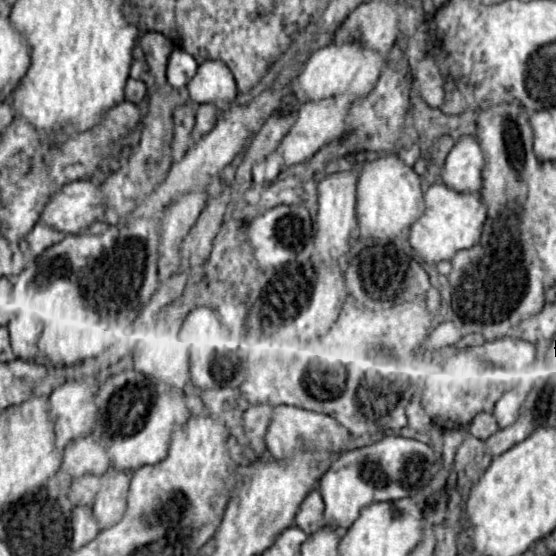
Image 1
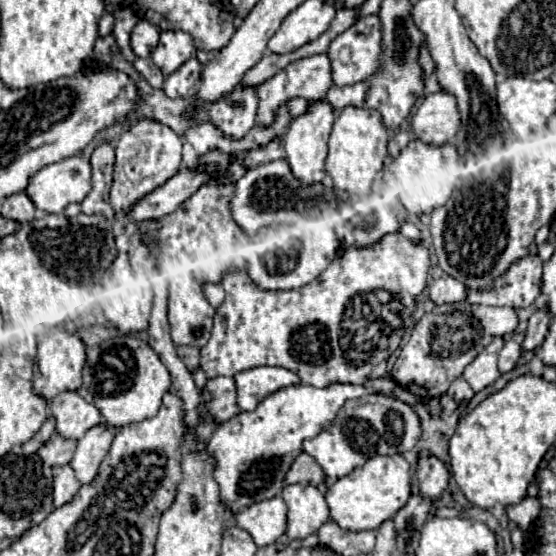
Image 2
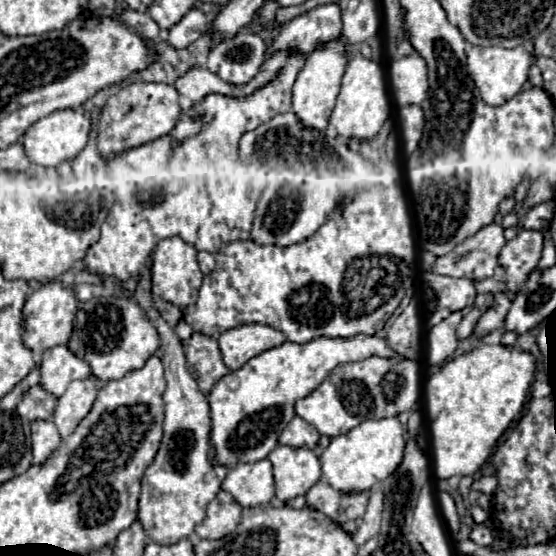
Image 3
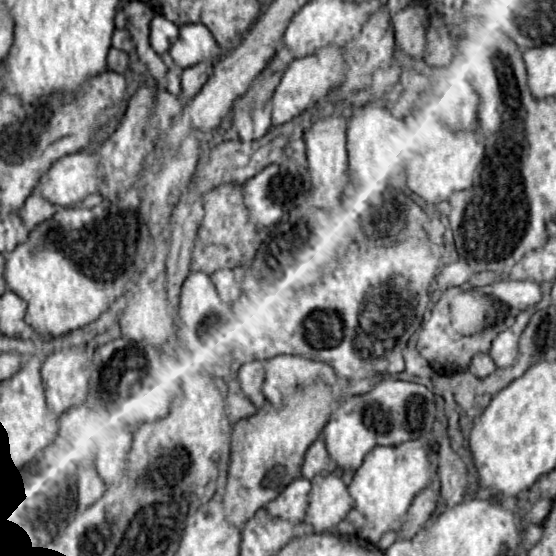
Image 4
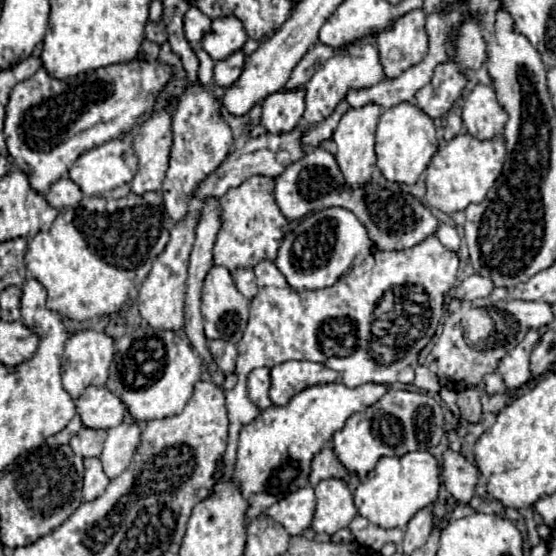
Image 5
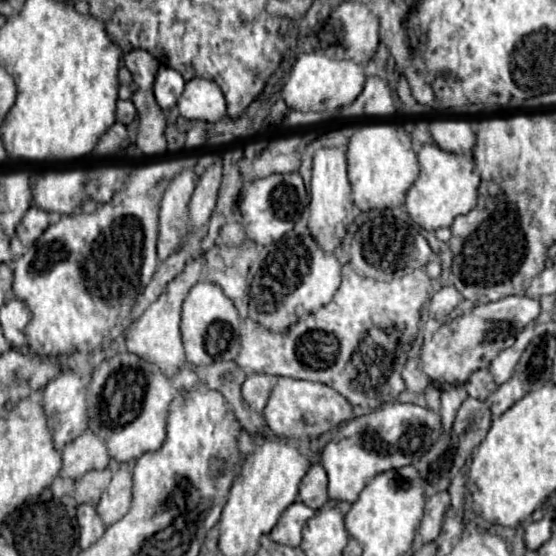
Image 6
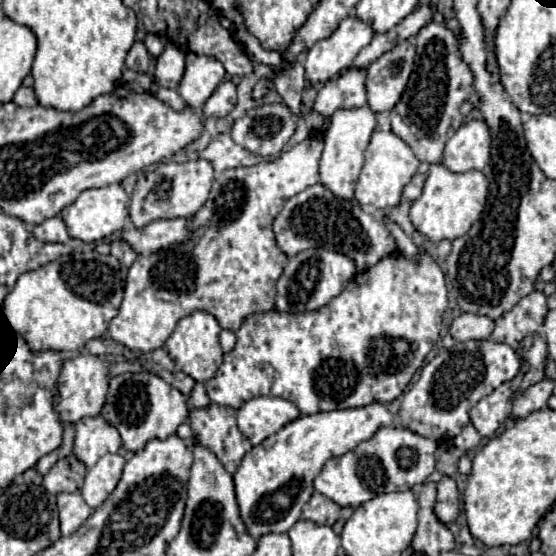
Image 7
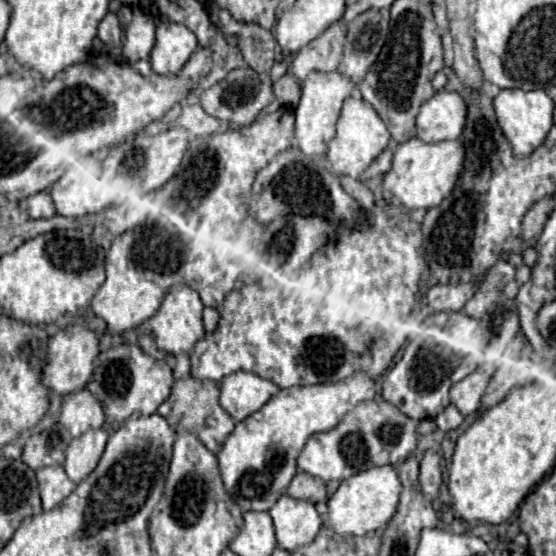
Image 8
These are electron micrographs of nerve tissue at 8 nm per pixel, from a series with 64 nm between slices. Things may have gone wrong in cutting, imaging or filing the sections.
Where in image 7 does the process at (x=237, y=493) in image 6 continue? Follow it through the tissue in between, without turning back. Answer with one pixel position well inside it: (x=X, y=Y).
(x=275, y=482)

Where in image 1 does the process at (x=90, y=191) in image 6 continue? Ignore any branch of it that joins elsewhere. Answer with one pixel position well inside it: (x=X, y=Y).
(x=152, y=162)

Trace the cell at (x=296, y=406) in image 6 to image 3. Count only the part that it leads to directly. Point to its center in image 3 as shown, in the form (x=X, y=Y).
(x=239, y=346)

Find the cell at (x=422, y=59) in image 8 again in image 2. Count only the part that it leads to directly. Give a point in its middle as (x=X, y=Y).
(x=394, y=90)

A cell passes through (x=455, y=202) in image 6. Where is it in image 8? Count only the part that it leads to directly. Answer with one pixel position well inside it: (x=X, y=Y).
(x=422, y=176)

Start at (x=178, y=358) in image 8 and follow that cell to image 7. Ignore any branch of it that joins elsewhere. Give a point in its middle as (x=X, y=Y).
(x=200, y=399)

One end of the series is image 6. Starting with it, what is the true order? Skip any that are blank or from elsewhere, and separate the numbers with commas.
6, 1, 4, 5, 2, 3, 7, 8

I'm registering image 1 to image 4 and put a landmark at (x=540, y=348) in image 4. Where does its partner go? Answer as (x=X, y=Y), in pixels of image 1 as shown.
(x=543, y=413)

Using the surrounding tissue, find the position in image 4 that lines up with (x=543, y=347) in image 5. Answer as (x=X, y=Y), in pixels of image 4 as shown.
(x=532, y=328)

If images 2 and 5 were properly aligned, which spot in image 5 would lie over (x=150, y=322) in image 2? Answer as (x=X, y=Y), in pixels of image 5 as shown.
(x=182, y=312)

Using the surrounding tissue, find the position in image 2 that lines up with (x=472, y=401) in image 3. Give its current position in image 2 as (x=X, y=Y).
(x=512, y=428)

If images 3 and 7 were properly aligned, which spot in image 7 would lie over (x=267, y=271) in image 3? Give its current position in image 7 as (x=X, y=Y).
(x=285, y=348)

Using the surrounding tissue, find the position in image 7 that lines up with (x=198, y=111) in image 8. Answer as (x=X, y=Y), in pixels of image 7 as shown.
(x=226, y=139)

